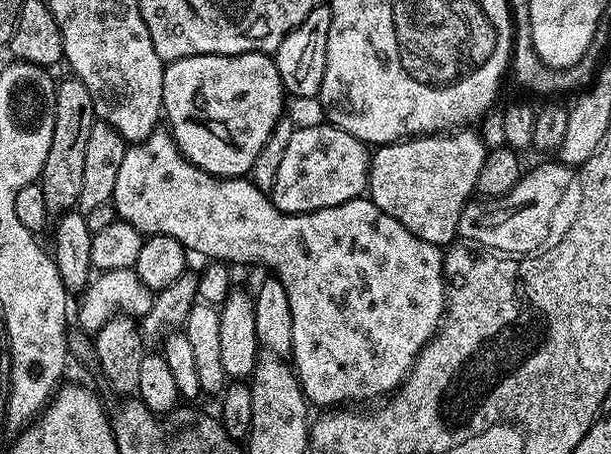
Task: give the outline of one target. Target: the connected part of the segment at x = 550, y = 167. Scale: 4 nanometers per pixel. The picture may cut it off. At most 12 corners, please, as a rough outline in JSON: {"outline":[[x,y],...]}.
{"outline":[[559,160],[469,204],[457,234],[500,255],[545,244],[574,173]]}

